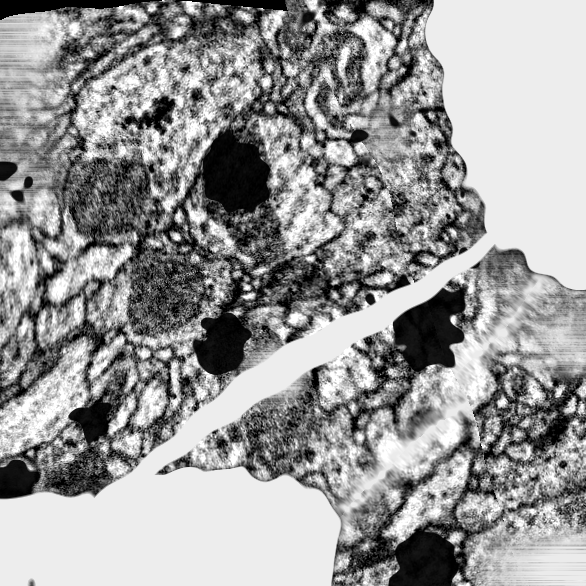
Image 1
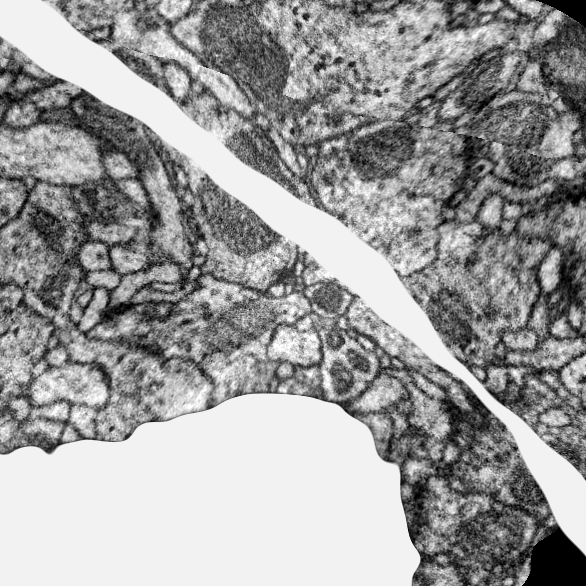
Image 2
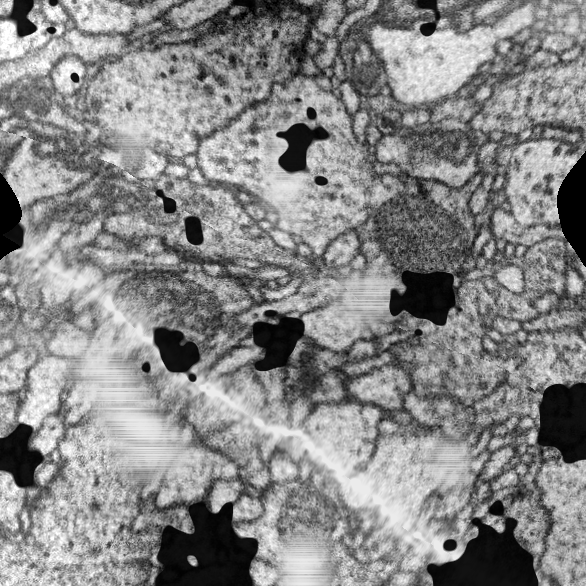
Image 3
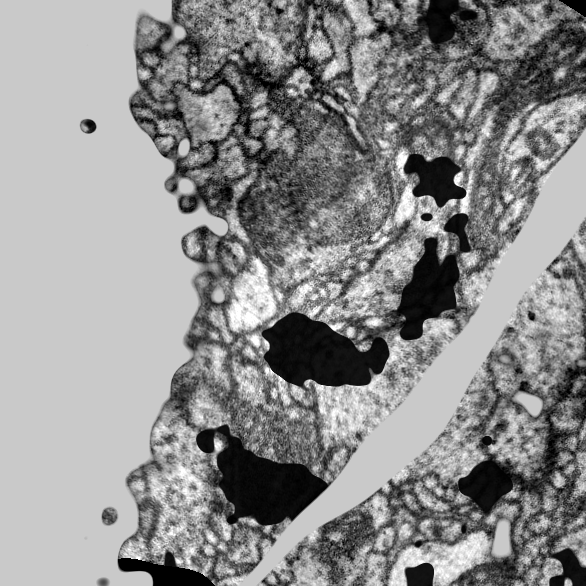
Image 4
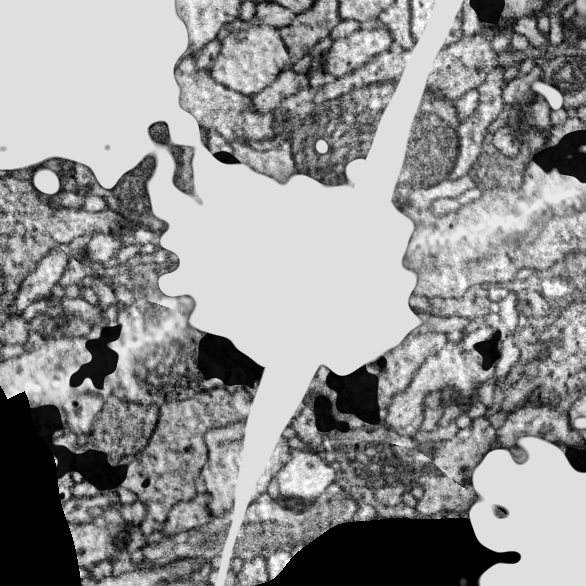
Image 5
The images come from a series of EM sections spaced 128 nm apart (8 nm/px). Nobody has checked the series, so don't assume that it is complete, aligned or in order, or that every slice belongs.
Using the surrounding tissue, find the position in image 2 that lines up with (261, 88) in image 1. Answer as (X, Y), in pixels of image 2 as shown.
(411, 105)

